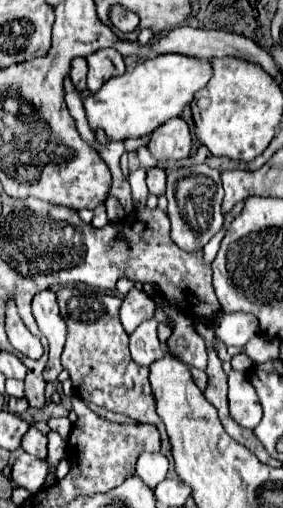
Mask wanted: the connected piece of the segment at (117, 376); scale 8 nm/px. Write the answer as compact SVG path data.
M58 286L54 290L56 290L56 296L58 296L62 318L66 320L66 326L68 326L68 340L66 340L66 346L64 346L64 352L62 352L62 366L70 372L76 394L84 402L94 402L94 404L98 404L106 410L122 412L136 422L154 424L154 426L160 426L160 430L162 430L160 416L156 414L154 394L152 394L150 382L148 382L148 368L138 366L130 358L128 334L118 320L118 310L120 310L122 300L118 296L96 292L96 290L78 290L78 288L64 288L64 286Z

